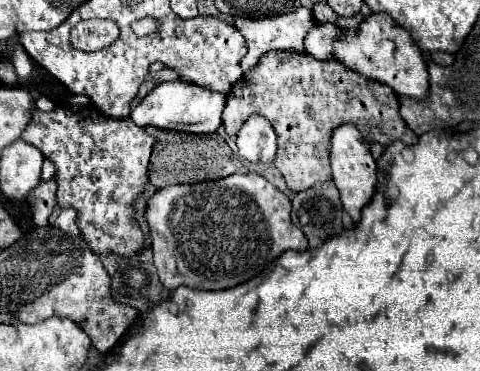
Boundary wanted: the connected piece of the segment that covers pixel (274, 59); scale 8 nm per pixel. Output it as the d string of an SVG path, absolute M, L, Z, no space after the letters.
M270 51L234 84L224 114L230 114L230 108L252 108L270 120L278 136L274 164L286 178L288 188L298 192L330 178L330 136L344 122L352 122L366 142L374 140L382 146L392 140L418 142L418 136L400 118L398 106L398 96L390 86L350 72L338 62L320 62L310 54L292 51Z

